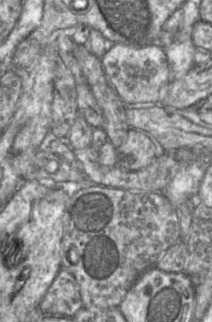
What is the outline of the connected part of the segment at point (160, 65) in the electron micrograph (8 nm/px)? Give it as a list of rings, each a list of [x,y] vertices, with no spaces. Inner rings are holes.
[[[113,44],[100,60],[110,84],[124,104],[129,106],[135,103],[161,102],[161,90],[171,80],[167,56],[161,45],[151,44],[137,48],[125,44]]]

